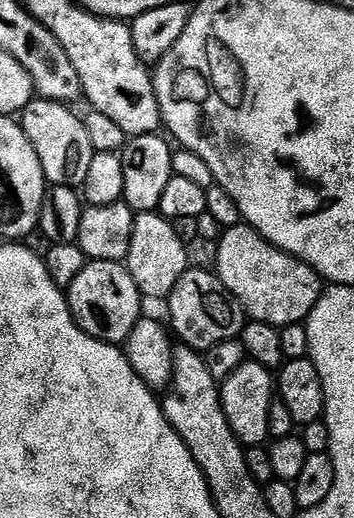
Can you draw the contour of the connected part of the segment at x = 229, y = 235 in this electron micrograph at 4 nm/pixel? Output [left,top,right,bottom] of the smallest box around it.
[216,222,324,330]

